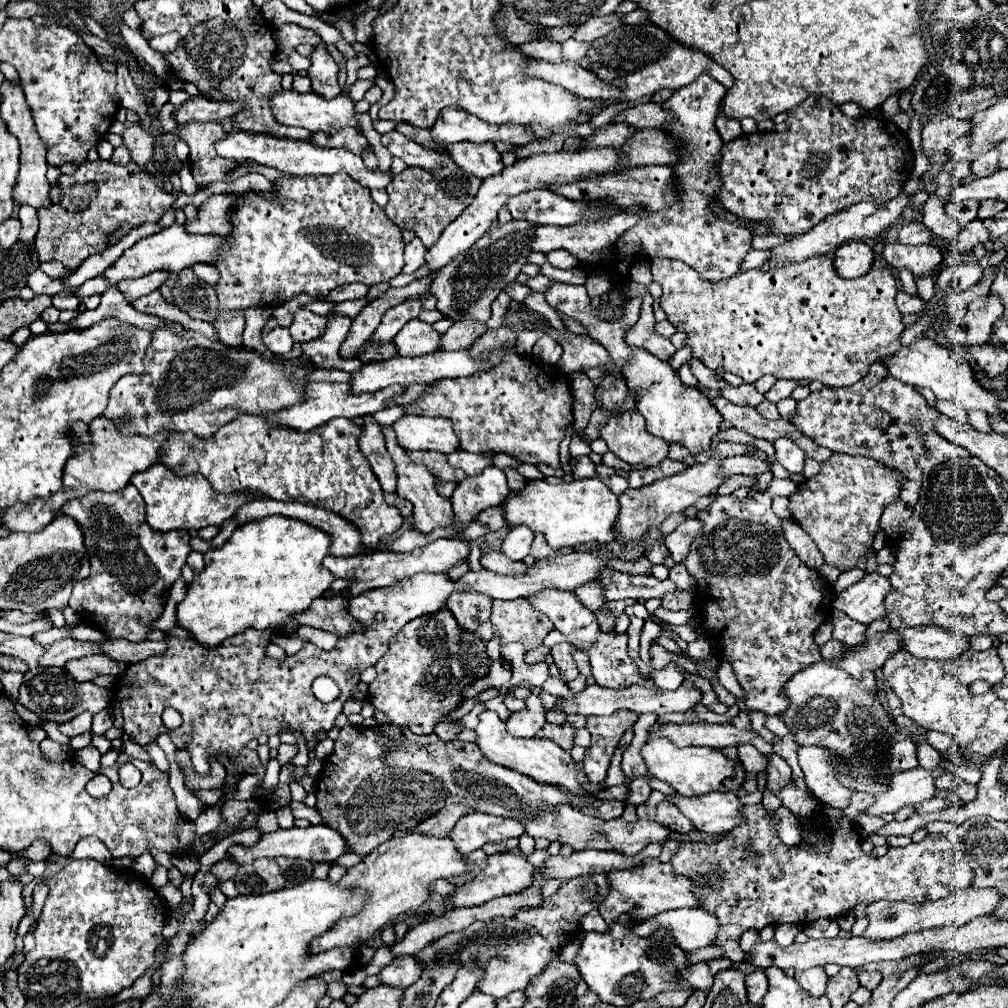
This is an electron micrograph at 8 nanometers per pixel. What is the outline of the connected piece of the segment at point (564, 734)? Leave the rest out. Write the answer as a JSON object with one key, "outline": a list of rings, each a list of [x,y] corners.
{"outline":[[[545,724],[537,734],[535,734],[535,738],[549,738],[549,740],[553,740],[555,744],[559,744],[565,752],[569,752],[573,746],[575,746],[575,742],[573,742],[573,734],[575,734],[575,728],[571,726],[571,724]]]}

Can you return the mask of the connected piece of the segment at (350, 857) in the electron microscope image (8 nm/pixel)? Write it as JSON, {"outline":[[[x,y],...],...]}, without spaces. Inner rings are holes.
{"outline":[[[347,853],[340,856],[334,861],[328,862],[328,864],[330,864],[331,866],[335,864],[339,864],[341,866],[351,868],[355,864],[359,863],[362,859],[363,859],[363,856],[359,856],[355,853]]]}

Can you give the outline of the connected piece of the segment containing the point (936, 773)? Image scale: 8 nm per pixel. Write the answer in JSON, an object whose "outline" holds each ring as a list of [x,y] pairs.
{"outline":[[[937,766],[935,770],[925,768],[913,768],[899,774],[893,774],[889,778],[889,792],[883,792],[881,796],[875,796],[877,802],[869,806],[865,812],[881,816],[885,812],[895,812],[909,804],[919,804],[925,800],[931,800],[935,796],[935,778],[947,774],[949,770],[943,770]]]}

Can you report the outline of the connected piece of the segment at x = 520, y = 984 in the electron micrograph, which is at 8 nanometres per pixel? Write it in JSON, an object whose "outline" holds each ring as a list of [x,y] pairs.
{"outline":[[[493,918],[489,922],[475,922],[461,932],[445,934],[443,938],[429,942],[417,952],[415,958],[423,968],[427,968],[429,964],[449,962],[469,968],[473,962],[477,962],[483,968],[477,990],[493,998],[503,998],[509,992],[525,990],[531,976],[537,976],[553,960],[553,950],[541,934],[521,926],[521,922],[515,922],[515,918]]]}

